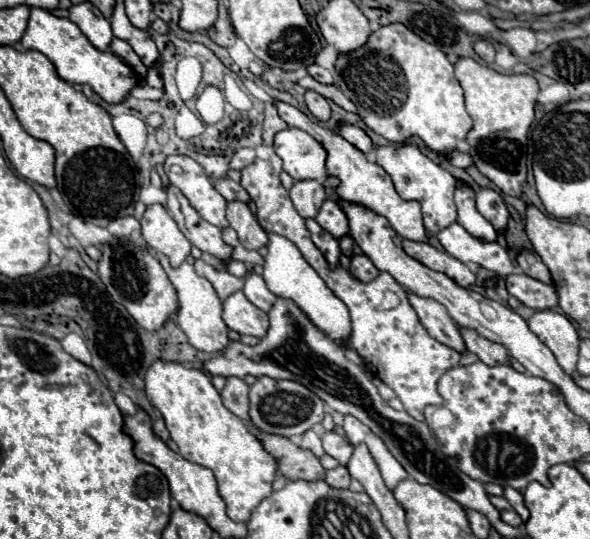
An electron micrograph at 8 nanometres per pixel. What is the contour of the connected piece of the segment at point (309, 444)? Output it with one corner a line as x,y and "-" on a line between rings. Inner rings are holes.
306,431
302,435
302,443
300,443
302,449
310,449
316,457
322,457
324,455
324,449
322,449
322,441
320,437
314,433
314,431

